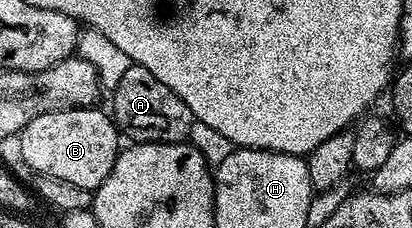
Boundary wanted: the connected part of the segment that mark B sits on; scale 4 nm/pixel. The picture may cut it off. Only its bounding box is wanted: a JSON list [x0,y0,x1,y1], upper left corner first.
[17,106,121,192]

